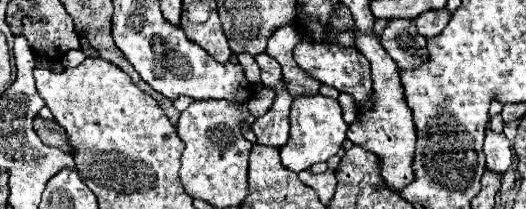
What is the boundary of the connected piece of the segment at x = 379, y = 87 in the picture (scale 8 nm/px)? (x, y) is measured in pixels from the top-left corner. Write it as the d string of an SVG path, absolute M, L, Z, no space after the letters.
M356 33L356 49L372 65L372 107L358 107L356 121L350 125L346 135L354 145L360 145L366 151L372 151L378 155L380 175L384 183L388 185L388 189L398 193L400 189L404 189L404 185L410 185L416 179L412 169L414 145L416 145L414 113L412 109L408 109L408 103L404 101L400 67L396 65L396 61L392 61L392 57L388 57L388 53L384 51L376 35Z

